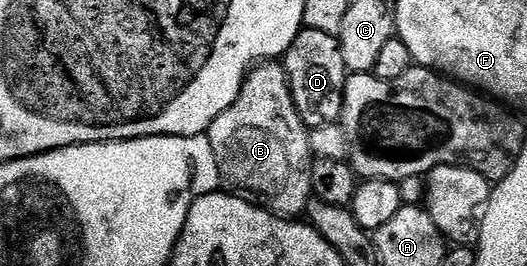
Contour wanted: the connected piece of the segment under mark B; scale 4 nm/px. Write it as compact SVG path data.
M258 64L241 84L237 102L224 109L213 120L207 130L207 136L215 151L221 176L228 184L230 181L234 185L232 186L234 190L256 199L270 213L276 213L278 217L297 219L304 214L313 197L311 167L315 158L309 142L309 130L306 129L289 90L289 77L285 73L284 64Z

